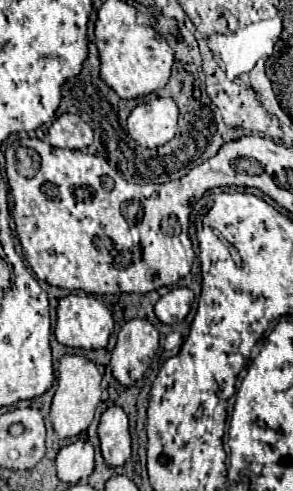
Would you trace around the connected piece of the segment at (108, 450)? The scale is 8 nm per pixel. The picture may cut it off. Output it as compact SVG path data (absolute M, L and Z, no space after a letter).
M109 406L101 414L99 422L99 440L101 454L107 466L121 466L131 456L131 434L129 434L129 418L121 406Z

